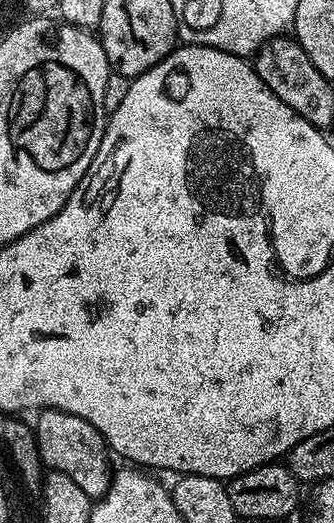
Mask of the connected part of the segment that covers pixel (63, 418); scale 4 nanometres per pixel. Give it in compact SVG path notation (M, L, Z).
M54 407L42 410L36 416L36 419L35 430L37 432L37 444L39 445L42 464L46 468L67 473L67 477L71 477L71 481L75 481L75 485L79 485L79 489L83 489L83 493L87 493L90 499L94 501L109 492L115 471L114 468L109 468L111 455L105 446L105 438L97 432L95 425L83 421L83 417L75 417L71 413L63 413Z

